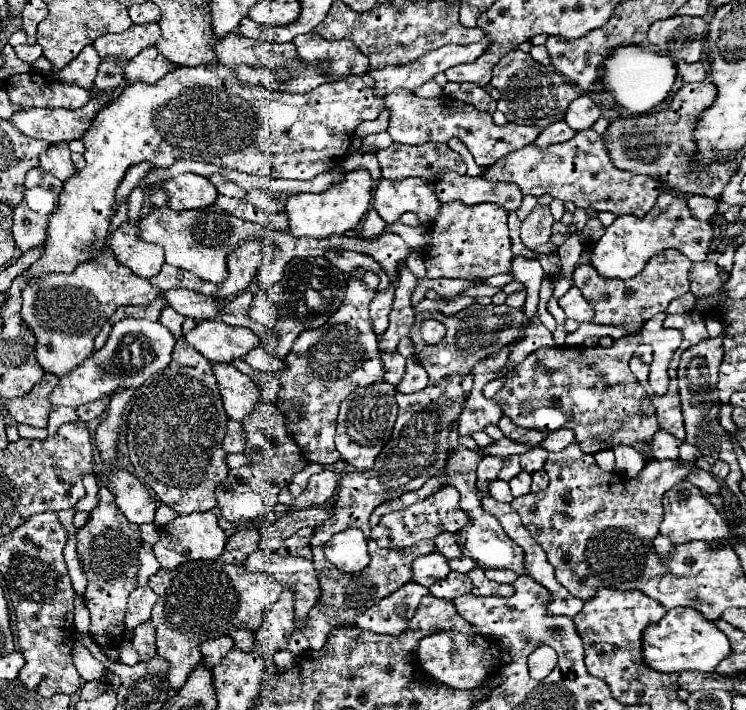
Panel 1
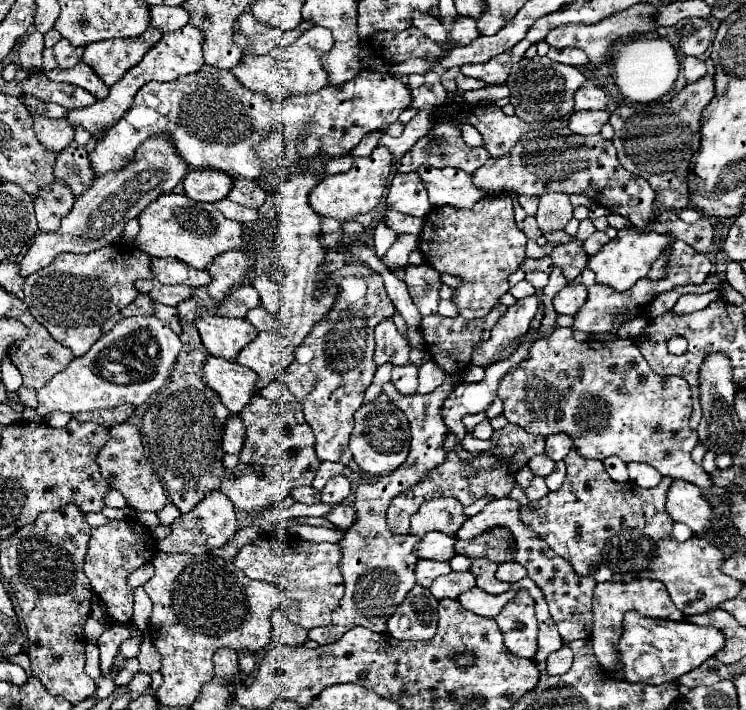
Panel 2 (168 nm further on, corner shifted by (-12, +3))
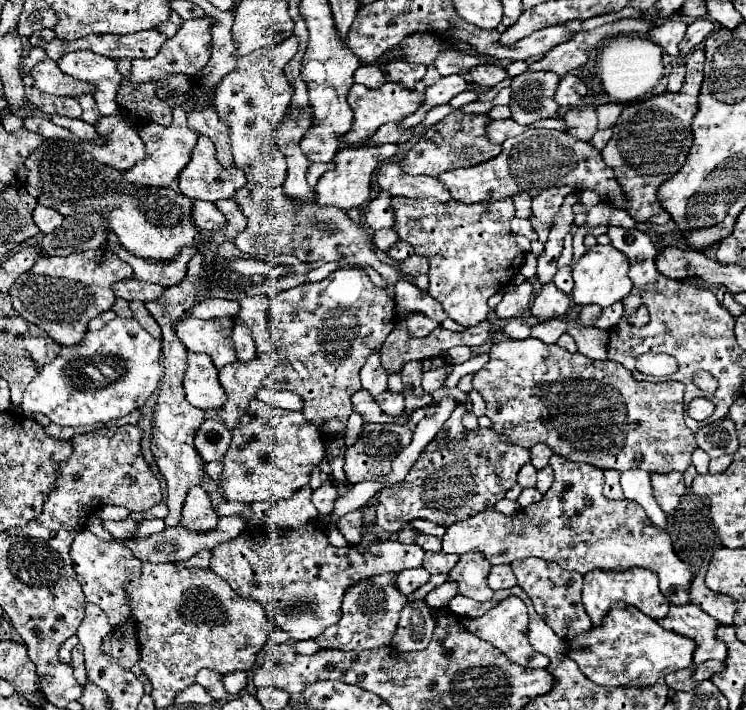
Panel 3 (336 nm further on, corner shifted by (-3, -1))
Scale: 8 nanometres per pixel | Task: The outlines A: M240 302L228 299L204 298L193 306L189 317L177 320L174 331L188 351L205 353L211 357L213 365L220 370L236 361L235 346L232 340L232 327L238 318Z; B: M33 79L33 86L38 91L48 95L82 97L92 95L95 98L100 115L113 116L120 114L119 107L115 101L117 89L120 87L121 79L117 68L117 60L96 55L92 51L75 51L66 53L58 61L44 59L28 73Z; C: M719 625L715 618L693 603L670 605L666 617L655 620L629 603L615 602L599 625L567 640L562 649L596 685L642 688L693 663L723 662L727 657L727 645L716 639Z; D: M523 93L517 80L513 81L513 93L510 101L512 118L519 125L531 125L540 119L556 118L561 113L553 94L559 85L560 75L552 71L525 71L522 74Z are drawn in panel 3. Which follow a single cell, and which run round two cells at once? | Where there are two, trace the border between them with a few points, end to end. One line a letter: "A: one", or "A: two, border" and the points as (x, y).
A: two, border (191, 315), (204, 319), (216, 317), (234, 319)
B: two, border (56, 61), (56, 64), (66, 74), (78, 80), (90, 81), (95, 88), (94, 95)
C: two, border (658, 620), (664, 628), (687, 636), (694, 643), (694, 650), (692, 652), (693, 662)
D: one

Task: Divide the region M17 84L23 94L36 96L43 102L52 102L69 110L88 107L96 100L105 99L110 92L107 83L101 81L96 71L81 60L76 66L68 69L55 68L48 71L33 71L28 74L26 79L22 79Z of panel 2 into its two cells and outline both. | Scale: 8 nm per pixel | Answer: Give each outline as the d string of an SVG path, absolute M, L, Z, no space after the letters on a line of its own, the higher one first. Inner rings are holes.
M80 60L80 63L68 69L55 68L43 72L51 81L81 87L85 91L92 93L97 100L105 99L110 92L107 83L101 81L96 71L92 70L92 67L86 64L85 61Z
M43 70L31 72L17 84L23 94L36 96L43 102L52 102L69 110L88 107L97 100L81 87L51 81Z

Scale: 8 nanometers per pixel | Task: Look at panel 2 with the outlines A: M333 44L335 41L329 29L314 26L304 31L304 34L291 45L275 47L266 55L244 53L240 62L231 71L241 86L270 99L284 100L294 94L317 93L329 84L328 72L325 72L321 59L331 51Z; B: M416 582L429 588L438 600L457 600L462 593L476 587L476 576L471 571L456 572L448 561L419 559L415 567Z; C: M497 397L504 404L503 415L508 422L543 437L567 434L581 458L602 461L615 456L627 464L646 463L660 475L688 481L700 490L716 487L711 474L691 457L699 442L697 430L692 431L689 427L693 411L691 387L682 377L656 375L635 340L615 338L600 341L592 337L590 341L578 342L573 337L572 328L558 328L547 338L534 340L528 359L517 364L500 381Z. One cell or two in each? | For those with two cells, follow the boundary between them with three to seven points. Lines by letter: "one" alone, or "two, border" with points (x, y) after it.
A: one
B: two, border (452, 569), (450, 572), (437, 577), (429, 588)
C: one

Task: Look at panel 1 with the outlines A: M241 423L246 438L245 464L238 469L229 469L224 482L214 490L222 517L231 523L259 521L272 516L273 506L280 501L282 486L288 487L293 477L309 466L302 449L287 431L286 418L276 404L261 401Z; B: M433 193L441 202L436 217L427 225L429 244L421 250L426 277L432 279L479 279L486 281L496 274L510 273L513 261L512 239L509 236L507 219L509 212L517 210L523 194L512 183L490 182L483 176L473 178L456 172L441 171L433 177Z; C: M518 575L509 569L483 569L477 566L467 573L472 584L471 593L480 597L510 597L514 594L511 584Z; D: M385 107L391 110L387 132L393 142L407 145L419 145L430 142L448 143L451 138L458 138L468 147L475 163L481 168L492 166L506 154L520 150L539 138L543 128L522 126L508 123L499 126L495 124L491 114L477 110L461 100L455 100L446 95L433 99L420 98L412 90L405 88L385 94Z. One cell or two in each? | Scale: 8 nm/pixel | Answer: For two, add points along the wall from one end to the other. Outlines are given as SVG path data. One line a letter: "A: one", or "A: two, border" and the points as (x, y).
A: one
B: two, border (441, 203), (452, 200), (468, 205), (493, 202), (500, 205), (508, 213)
C: two, border (485, 569), (484, 574), (493, 581), (510, 585)
D: one

